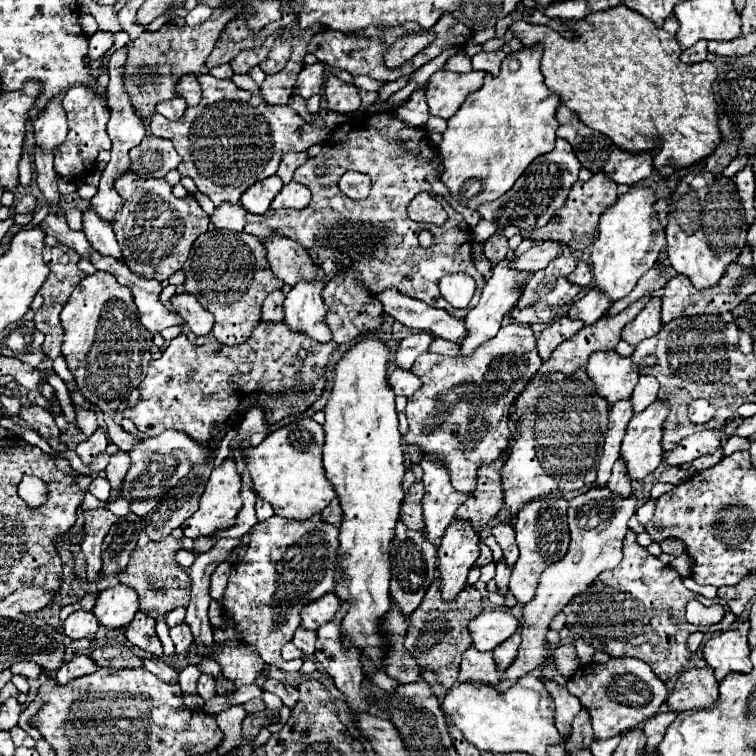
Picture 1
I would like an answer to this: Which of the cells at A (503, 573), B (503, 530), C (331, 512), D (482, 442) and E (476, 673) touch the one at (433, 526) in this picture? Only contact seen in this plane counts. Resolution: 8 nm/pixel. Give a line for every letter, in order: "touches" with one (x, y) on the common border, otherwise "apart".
A: apart
B: apart
C: apart
D: touches (447, 472)
E: apart

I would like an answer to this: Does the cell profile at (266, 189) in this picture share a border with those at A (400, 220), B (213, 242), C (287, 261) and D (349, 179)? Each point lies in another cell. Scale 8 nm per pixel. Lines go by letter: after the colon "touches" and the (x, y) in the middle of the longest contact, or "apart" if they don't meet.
A: touches (253, 212)
B: apart
C: apart
D: apart

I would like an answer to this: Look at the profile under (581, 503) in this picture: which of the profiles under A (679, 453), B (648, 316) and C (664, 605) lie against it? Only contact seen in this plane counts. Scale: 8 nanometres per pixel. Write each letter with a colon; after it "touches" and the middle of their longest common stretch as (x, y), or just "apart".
A: apart
B: apart
C: touches (600, 572)

